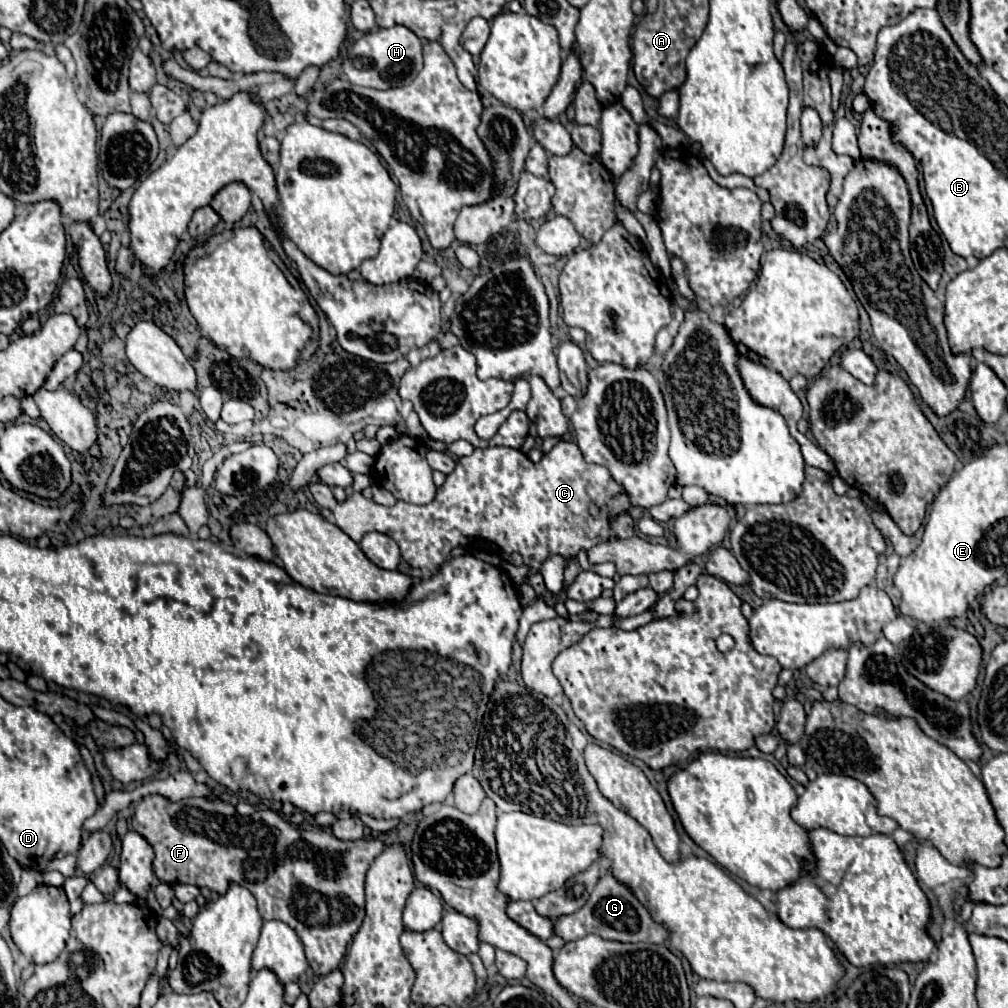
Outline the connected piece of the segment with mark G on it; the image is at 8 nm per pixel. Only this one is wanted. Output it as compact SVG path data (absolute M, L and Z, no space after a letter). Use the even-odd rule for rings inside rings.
M610 873L600 877L596 889L592 891L590 899L586 901L586 905L580 911L558 917L554 921L554 933L558 937L562 937L564 941L576 941L576 939L584 937L586 933L596 933L602 939L622 941L622 943L638 943L638 941L664 943L668 939L668 931L662 925L654 923L650 919L650 913L644 909L644 905L628 891L628 887L620 885ZM586 927L588 927L588 931L586 931Z

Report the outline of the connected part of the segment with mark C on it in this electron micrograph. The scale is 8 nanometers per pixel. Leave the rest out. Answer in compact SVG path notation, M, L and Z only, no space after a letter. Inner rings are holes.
M560 441L550 453L546 453L540 463L532 463L522 451L508 449L508 447L486 447L474 449L470 457L460 457L456 469L446 477L446 483L436 491L436 497L428 505L412 505L406 501L396 501L394 507L384 507L374 501L368 501L362 493L352 493L346 501L338 503L332 495L332 489L324 483L308 485L310 493L314 495L320 507L332 511L336 525L348 533L356 543L370 531L386 533L392 537L402 551L402 559L418 569L430 569L438 573L438 569L448 561L448 555L454 547L462 545L462 535L466 535L476 547L494 551L498 555L512 555L520 553L524 565L528 567L530 575L540 573L540 567L546 559L560 555L566 561L564 567L564 591L574 583L580 573L580 565L576 555L580 549L588 551L594 545L600 545L610 539L628 539L633 537L634 519L630 517L630 501L622 487L612 479L606 467L590 465L584 461L576 443Z

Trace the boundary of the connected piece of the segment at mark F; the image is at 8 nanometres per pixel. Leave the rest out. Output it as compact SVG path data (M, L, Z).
M148 795L144 797L138 805L136 805L136 813L134 813L134 819L132 819L132 827L136 833L140 833L154 849L156 857L154 857L154 873L156 877L162 881L162 883L168 883L168 885L176 885L178 881L180 883L190 883L190 885L196 885L196 887L208 887L210 891L218 893L218 895L224 895L228 891L228 887L232 883L238 883L242 887L246 887L258 901L258 911L262 915L264 921L284 921L286 925L290 925L302 945L304 945L304 951L306 951L306 959L310 963L310 971L314 975L328 975L332 971L338 969L340 961L344 959L344 953L346 953L346 947L348 943L352 941L352 937L356 935L356 931L360 929L362 921L364 921L364 879L366 879L366 871L370 867L370 863L376 859L376 855L380 855L386 845L380 841L380 839L360 839L360 841L340 841L336 839L330 831L300 831L296 825L292 827L292 823L288 823L282 815L278 815L276 811L270 811L270 809L264 809L264 811L256 811L254 815L250 817L242 817L238 815L238 811L234 809L232 803L228 801L212 801L212 799L206 799L206 797L188 797L188 799L182 799L182 801L170 801L162 795Z

